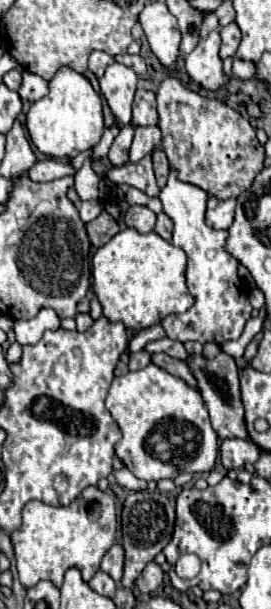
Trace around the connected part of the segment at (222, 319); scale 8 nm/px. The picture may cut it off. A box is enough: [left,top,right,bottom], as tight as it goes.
[160,171,252,343]

